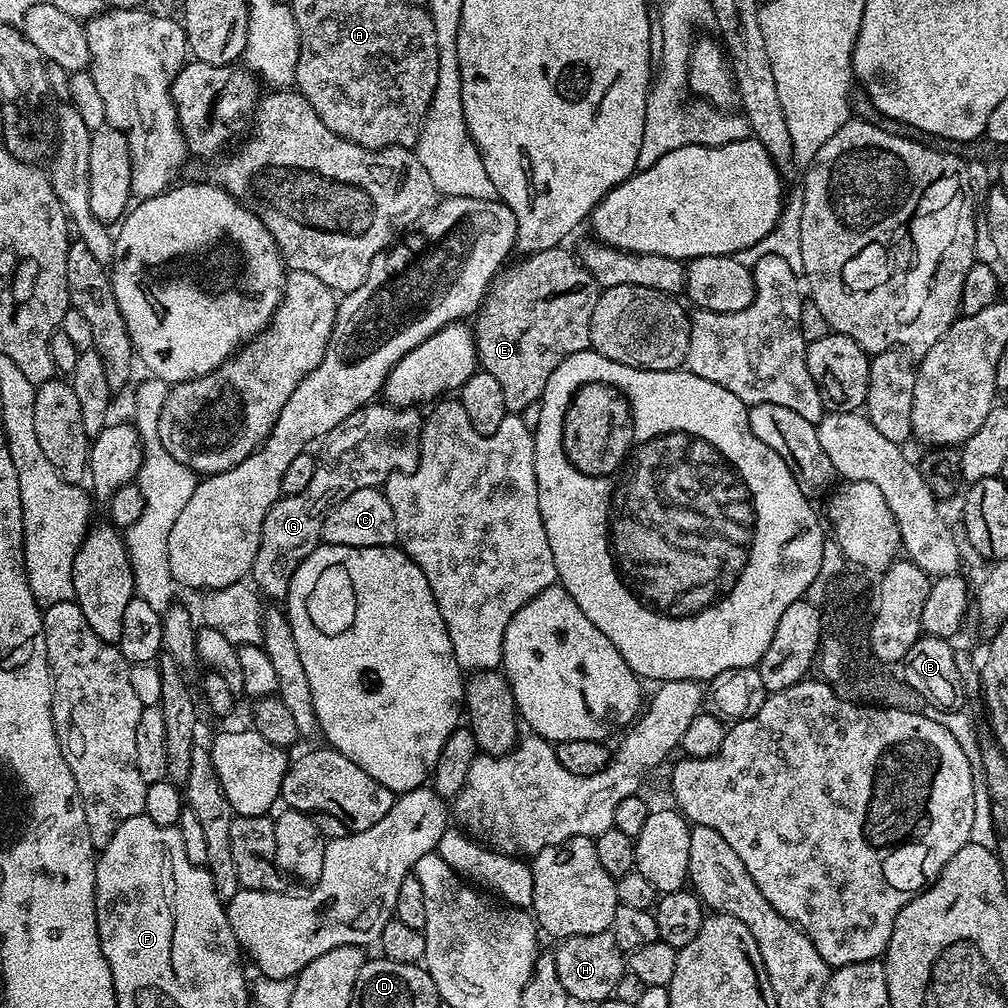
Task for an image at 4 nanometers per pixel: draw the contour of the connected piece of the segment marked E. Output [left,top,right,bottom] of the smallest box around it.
[474,246,601,414]

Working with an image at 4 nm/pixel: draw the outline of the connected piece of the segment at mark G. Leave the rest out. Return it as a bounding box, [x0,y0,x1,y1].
[250,402,422,602]

